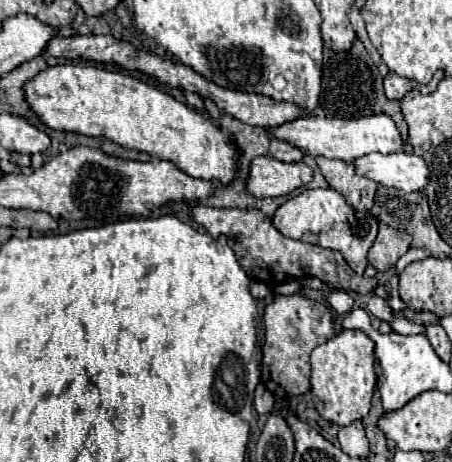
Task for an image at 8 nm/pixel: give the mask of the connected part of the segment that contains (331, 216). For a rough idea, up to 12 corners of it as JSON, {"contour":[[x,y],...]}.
{"contour":[[306,189],[274,227],[340,251],[358,275],[378,235],[372,213],[334,189]]}

